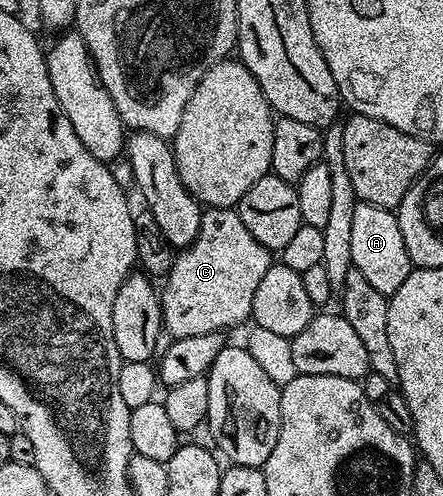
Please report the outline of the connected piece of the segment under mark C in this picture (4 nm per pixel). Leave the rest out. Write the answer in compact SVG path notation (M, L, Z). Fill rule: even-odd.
M229 207L203 210L196 241L173 256L171 269L161 284L163 328L169 334L171 331L174 339L183 339L213 331L226 333L229 327L247 322L252 313L252 297L271 262L271 251L248 233L237 210Z

